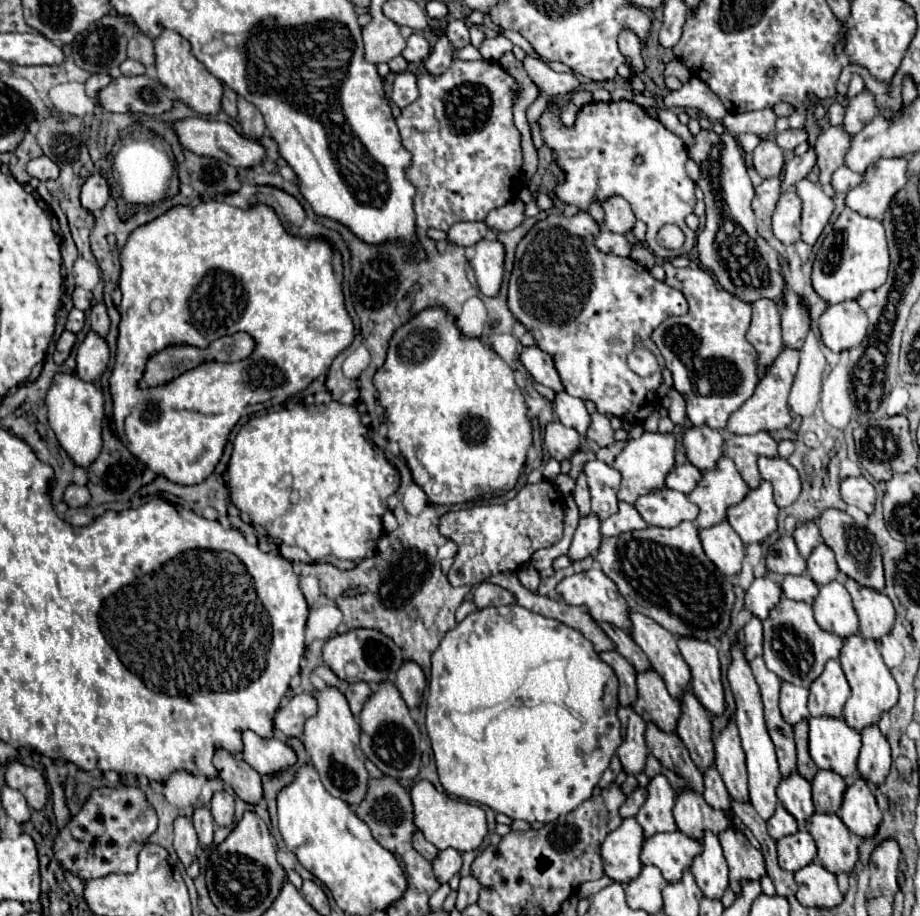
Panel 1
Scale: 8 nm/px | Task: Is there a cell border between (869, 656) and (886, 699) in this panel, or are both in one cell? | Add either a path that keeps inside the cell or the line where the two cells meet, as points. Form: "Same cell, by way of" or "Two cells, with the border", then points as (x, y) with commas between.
Same cell, by way of (883, 677)

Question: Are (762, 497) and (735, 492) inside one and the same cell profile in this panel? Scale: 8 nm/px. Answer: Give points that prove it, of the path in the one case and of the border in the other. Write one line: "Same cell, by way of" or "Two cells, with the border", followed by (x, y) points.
Two cells, with the border (727, 520), (728, 511), (732, 507), (734, 507), (734, 505), (739, 505), (744, 500), (744, 497), (746, 497), (746, 495), (751, 490)

